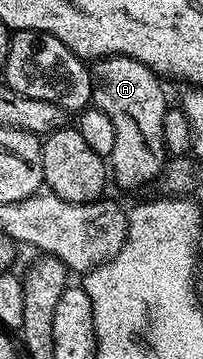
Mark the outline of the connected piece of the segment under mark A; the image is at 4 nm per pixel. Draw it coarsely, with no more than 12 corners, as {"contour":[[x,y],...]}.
{"contour":[[128,55],[92,62],[91,97],[117,129],[125,187],[168,162],[160,76]]}

